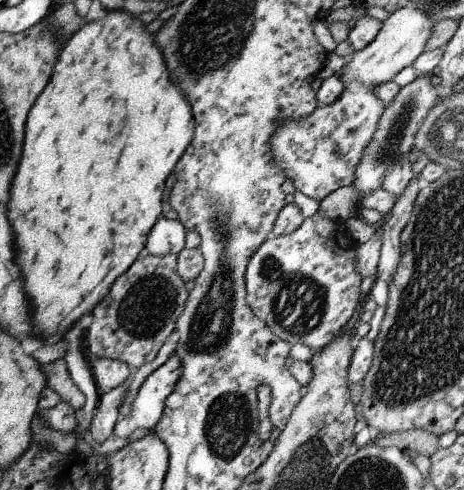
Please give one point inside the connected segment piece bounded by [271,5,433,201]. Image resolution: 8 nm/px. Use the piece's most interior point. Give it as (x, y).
(320, 153)

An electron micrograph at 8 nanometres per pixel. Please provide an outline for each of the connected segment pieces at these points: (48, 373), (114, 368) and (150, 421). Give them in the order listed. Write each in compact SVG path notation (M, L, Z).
M64 359L55 360L54 364L45 364L41 366L44 371L43 374L47 378L47 387L54 390L61 396L62 401L66 401L72 408L80 410L84 406L84 394L76 387L72 381L68 369L66 368L66 361Z
M94 358L89 364L98 395L103 395L108 390L114 390L116 386L124 384L128 376L133 375L133 370L120 359Z
M173 352L169 359L154 370L142 383L132 402L128 416L119 417L113 434L126 438L136 430L154 430L163 417L166 400L175 392L180 377L183 376L183 359Z

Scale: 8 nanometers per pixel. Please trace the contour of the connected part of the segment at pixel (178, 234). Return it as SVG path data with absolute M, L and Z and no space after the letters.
M160 218L160 226L152 230L152 238L148 239L150 255L178 255L185 247L186 227L178 219Z

